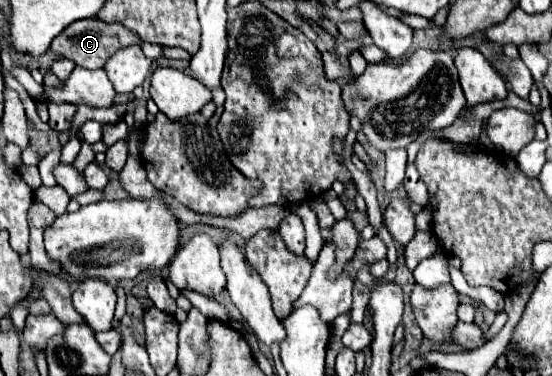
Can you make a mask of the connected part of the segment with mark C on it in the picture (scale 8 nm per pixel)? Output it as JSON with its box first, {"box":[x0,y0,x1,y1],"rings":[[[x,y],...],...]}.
{"box":[51,19,141,69],"rings":[[[87,19],[87,21],[77,21],[75,25],[71,25],[71,29],[63,29],[63,33],[59,33],[59,37],[55,37],[55,41],[51,43],[51,51],[75,61],[79,67],[101,69],[115,51],[129,45],[139,45],[139,43],[141,39],[123,25],[103,23],[99,19]]]}

